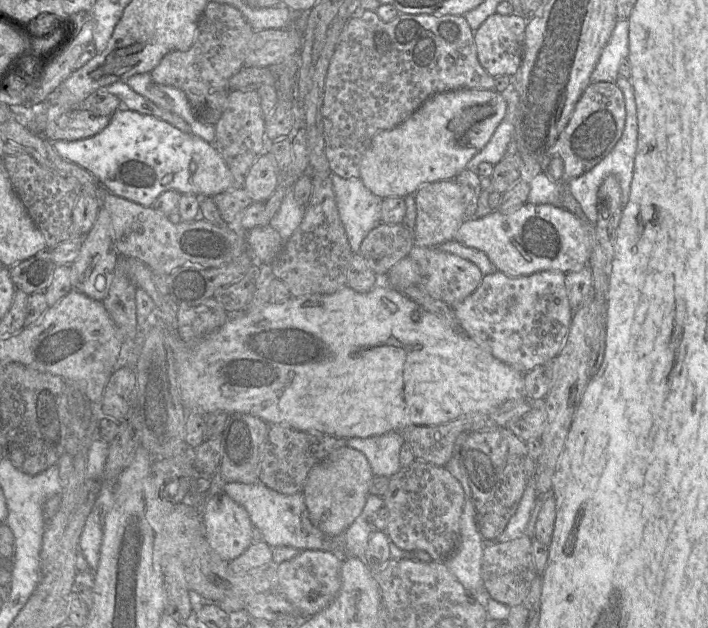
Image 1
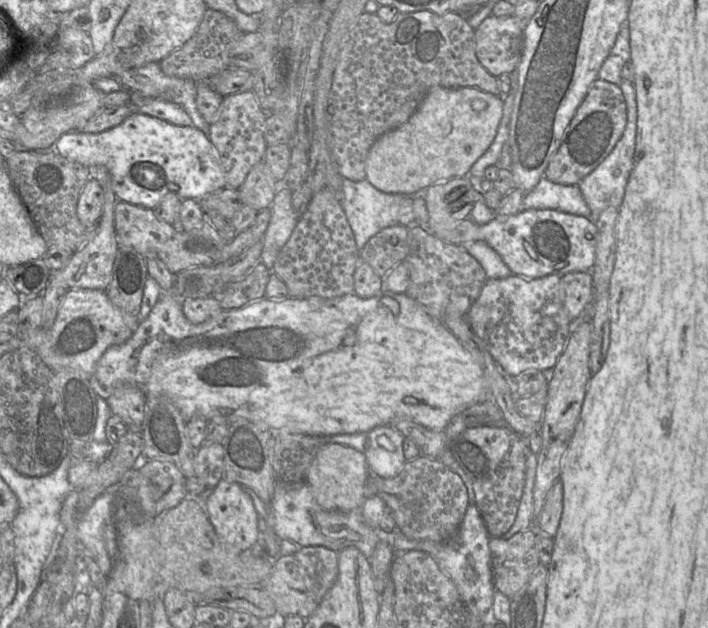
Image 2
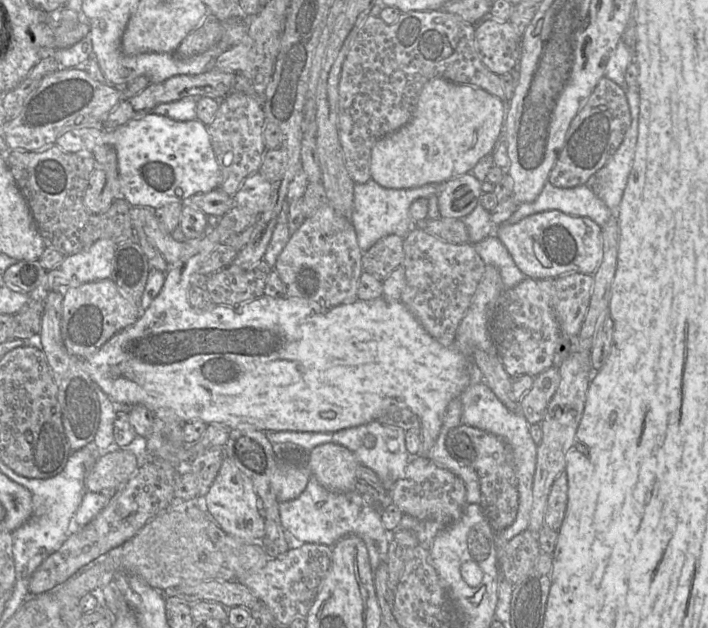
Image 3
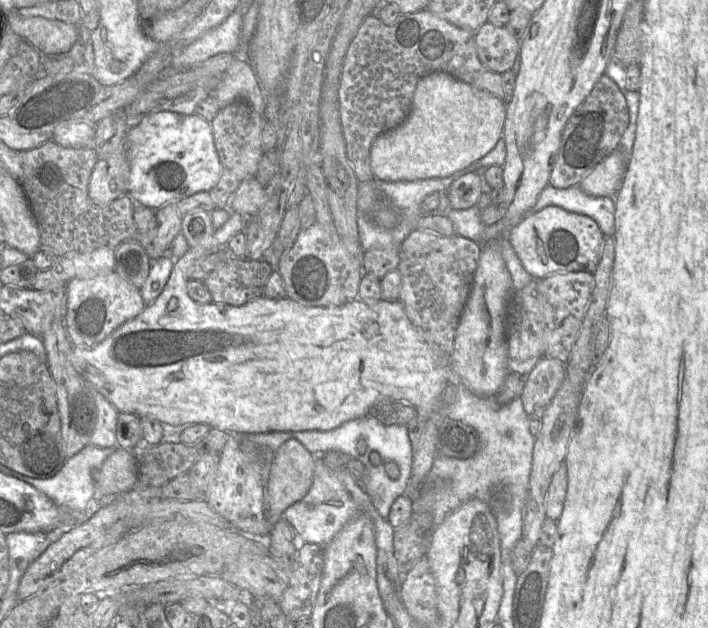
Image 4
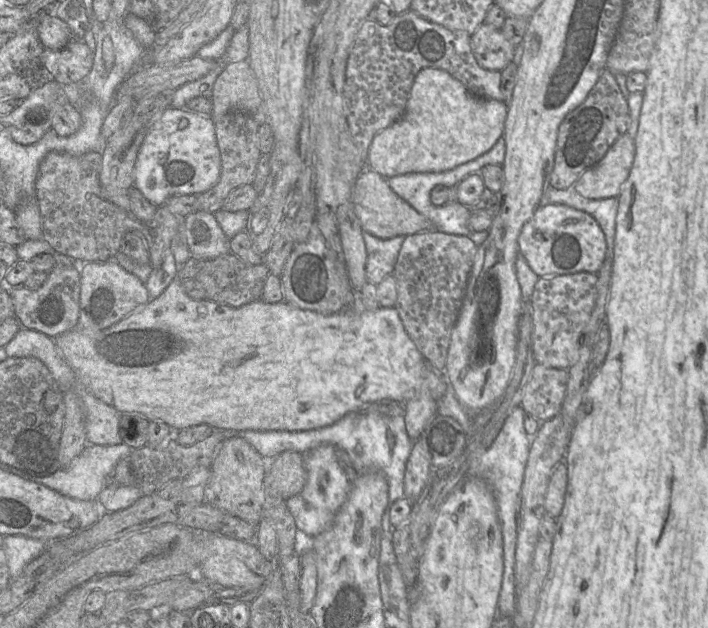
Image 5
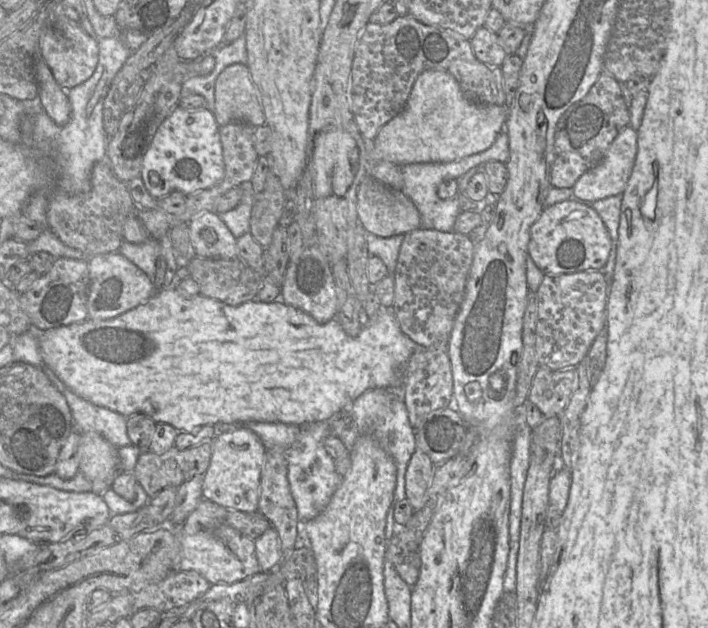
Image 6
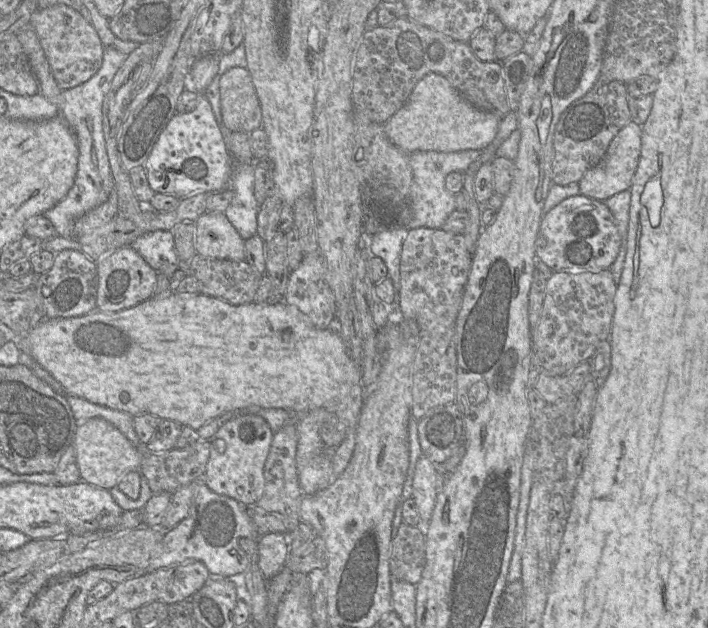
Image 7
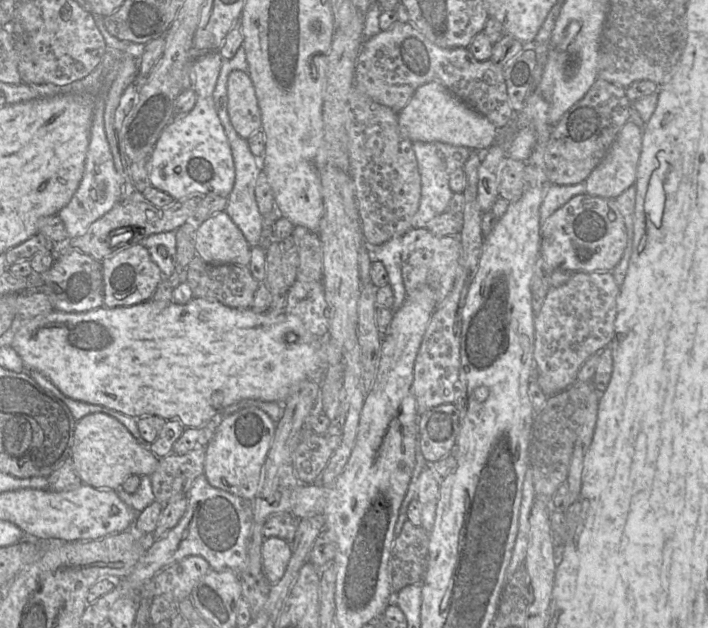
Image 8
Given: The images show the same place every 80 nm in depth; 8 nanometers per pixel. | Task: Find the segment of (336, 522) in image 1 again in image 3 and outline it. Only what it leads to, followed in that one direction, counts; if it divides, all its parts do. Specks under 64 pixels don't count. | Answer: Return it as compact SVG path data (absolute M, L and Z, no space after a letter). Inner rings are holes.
M324 443L308 453L307 466L312 476L328 491L347 493L356 490L356 472L360 462L343 445Z

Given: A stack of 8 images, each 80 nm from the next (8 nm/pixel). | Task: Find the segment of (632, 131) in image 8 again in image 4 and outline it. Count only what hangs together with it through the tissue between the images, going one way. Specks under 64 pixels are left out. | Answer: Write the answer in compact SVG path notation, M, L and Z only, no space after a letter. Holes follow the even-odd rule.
M615 150L596 165L578 186L589 195L614 197L623 182L628 156Z

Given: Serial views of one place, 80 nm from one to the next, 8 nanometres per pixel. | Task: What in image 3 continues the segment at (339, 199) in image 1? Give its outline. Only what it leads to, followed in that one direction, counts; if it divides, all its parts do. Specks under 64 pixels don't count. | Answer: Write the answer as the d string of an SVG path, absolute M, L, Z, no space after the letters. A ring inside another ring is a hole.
M370 179L366 183L354 185L354 200L351 223L355 229L358 245L364 253L379 239L387 235L398 235L404 238L416 225L409 214L411 204L419 198L437 195L441 184L430 183L421 187L408 189L385 188Z

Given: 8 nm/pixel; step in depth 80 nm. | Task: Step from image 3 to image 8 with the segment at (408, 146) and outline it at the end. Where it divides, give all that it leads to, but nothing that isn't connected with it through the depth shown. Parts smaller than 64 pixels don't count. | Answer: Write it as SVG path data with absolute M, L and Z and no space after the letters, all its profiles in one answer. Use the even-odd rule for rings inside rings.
M438 82L421 85L407 105L398 113L398 125L403 136L412 142L442 142L484 152L496 140L498 129L449 89Z

